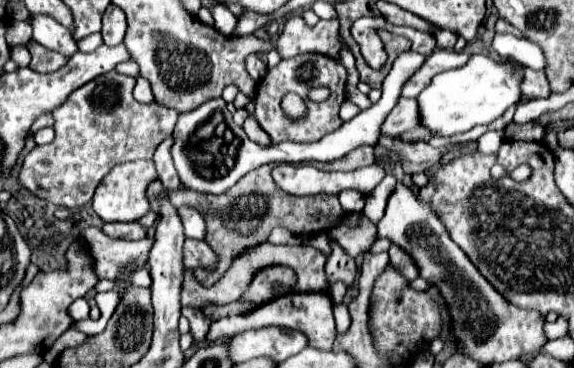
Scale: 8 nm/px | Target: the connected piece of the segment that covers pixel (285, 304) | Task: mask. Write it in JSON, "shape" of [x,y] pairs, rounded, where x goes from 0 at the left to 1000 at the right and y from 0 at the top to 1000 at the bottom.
{"shape":[[[502,796],[491,807],[481,807],[477,818],[467,818],[460,829],[449,829],[446,840],[422,851],[422,856],[404,856],[404,861],[390,861],[369,878],[366,905],[362,905],[362,927],[394,927],[422,899],[432,894],[453,894],[463,883],[488,883],[495,894],[509,894],[509,899],[526,899],[530,910],[540,916],[540,943],[547,948],[561,948],[561,954],[575,954],[582,916],[585,916],[585,883],[582,883],[582,856],[578,856],[578,823],[575,813],[568,813],[568,796],[561,802],[526,802],[526,796]]]}

